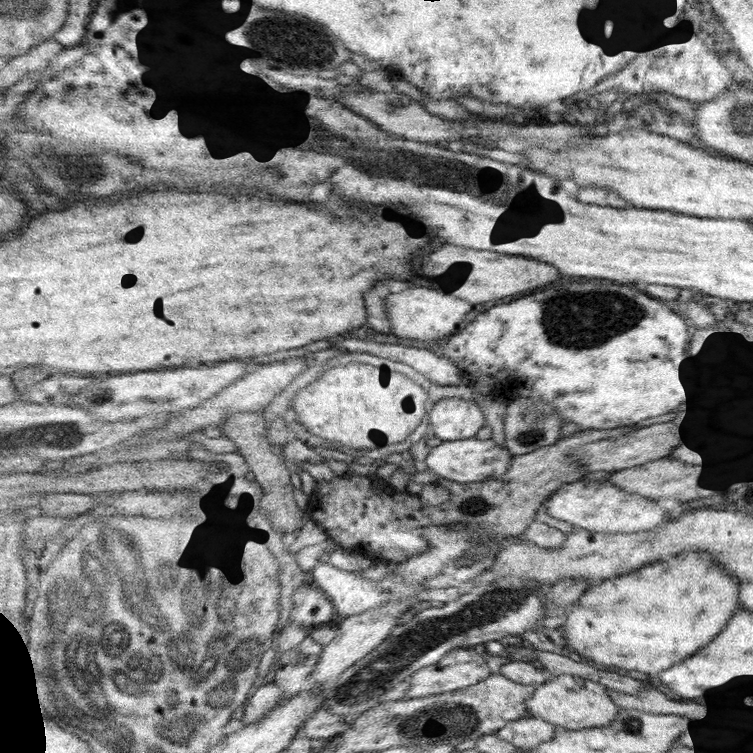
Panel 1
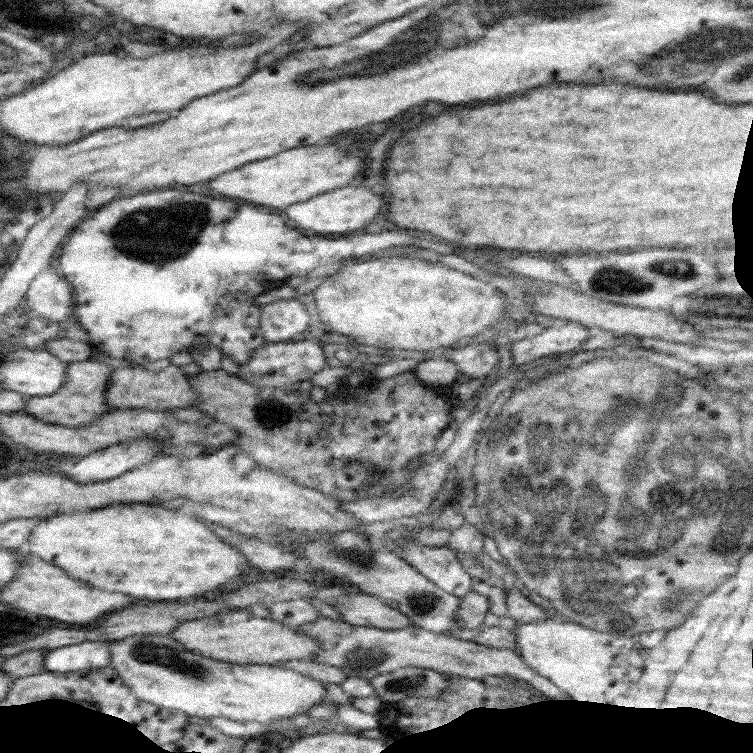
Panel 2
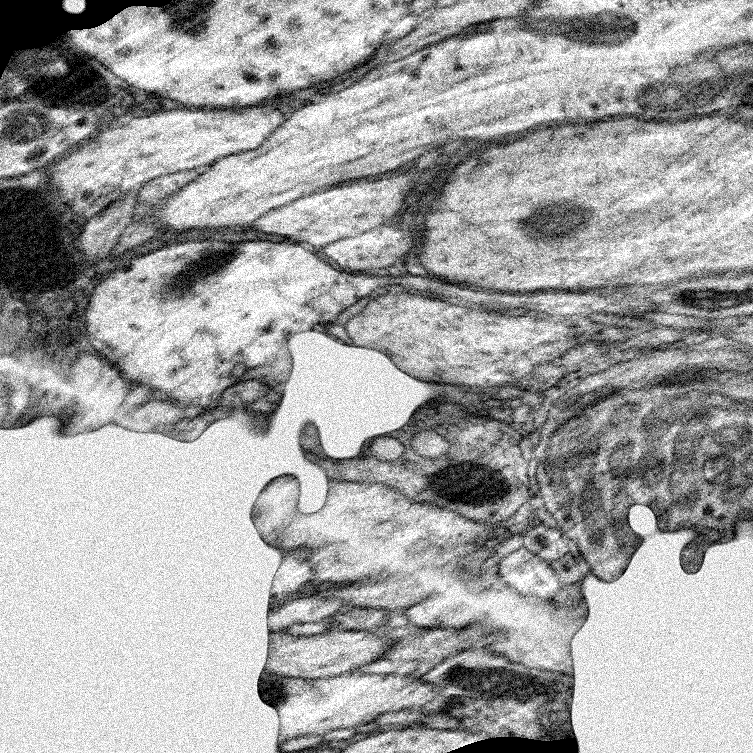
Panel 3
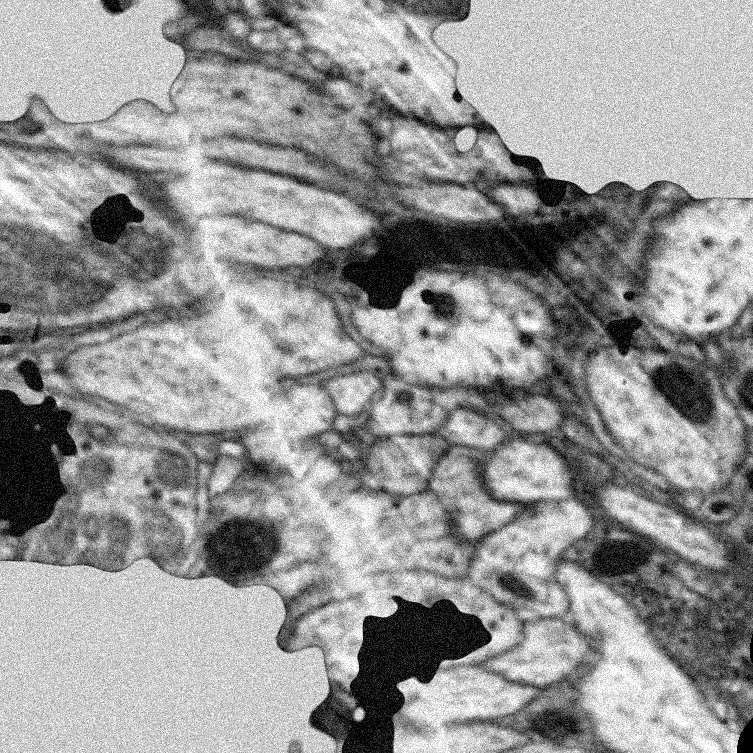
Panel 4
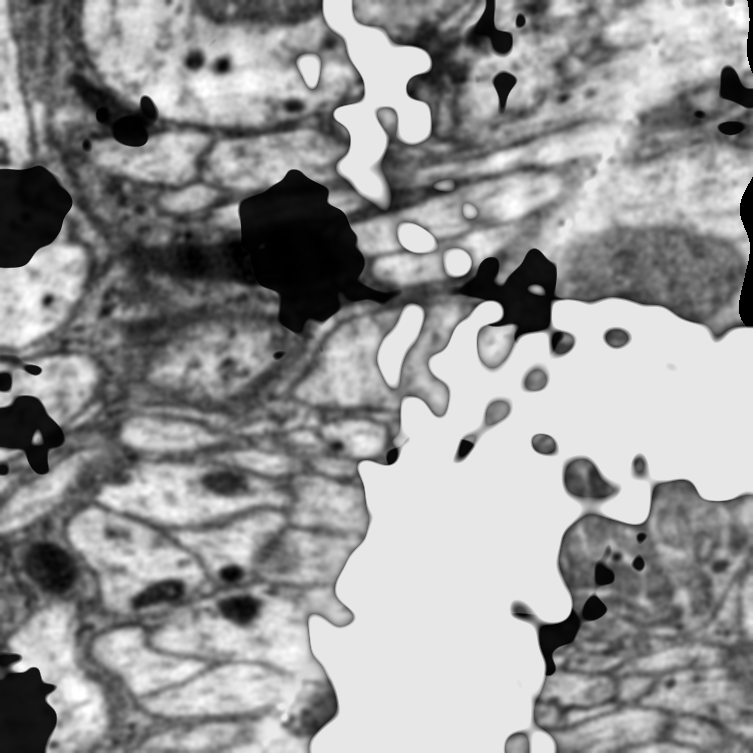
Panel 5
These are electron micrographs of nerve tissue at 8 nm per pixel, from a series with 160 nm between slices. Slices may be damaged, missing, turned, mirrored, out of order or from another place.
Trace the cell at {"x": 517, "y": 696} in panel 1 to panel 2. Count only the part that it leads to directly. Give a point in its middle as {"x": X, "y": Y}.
{"x": 363, "y": 653}

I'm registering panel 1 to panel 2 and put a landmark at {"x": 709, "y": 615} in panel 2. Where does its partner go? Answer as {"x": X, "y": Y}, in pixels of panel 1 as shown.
{"x": 83, "y": 748}

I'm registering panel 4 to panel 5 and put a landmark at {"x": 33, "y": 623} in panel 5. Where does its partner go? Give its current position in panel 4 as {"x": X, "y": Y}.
{"x": 628, "y": 604}

